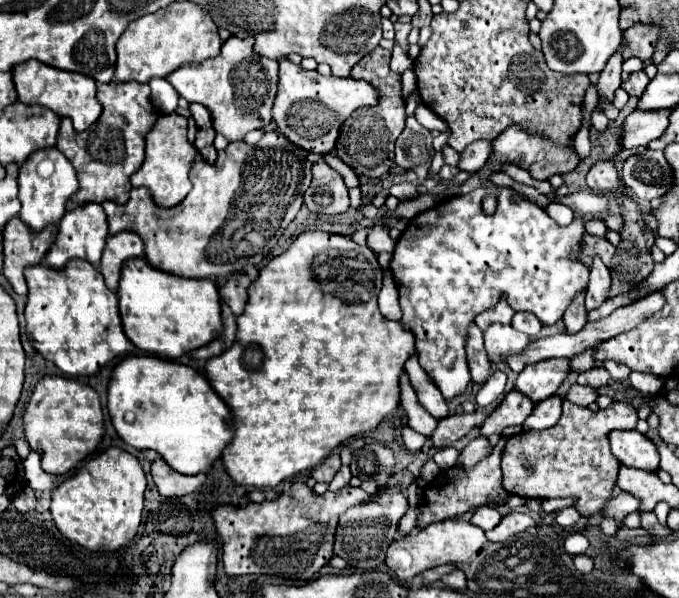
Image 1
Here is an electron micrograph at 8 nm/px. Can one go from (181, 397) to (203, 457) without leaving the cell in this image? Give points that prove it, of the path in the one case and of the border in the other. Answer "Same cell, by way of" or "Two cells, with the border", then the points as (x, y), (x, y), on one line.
Same cell, by way of (182, 408)

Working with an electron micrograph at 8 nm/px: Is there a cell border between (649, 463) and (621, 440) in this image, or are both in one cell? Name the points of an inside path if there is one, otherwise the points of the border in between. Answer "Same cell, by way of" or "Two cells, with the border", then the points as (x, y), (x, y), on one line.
Same cell, by way of (633, 450)

